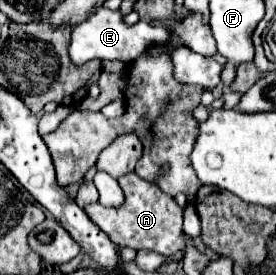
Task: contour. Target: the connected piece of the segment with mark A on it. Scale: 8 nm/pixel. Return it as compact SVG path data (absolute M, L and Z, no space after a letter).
M135 171L121 175L117 181L125 193L125 203L119 207L103 207L101 203L85 205L85 213L89 215L89 219L119 247L131 247L135 251L147 249L163 255L183 253L183 209L175 203L175 199L163 193L155 183L141 179Z

